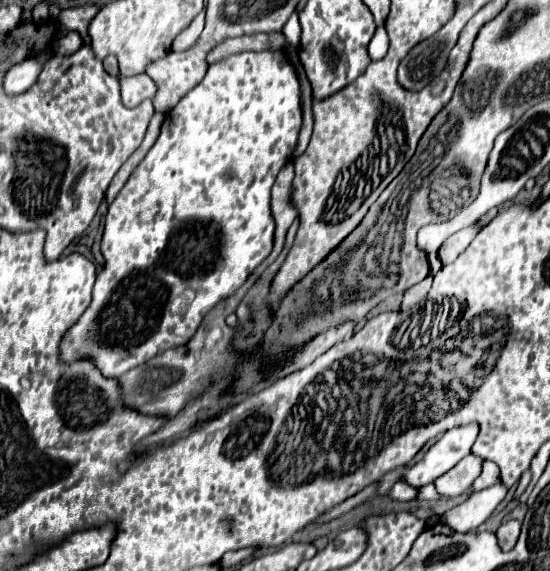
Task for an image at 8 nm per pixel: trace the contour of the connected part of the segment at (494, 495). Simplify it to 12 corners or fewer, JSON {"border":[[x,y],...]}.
{"border":[[502,483],[474,491],[444,513],[454,531],[472,531],[504,501]]}

